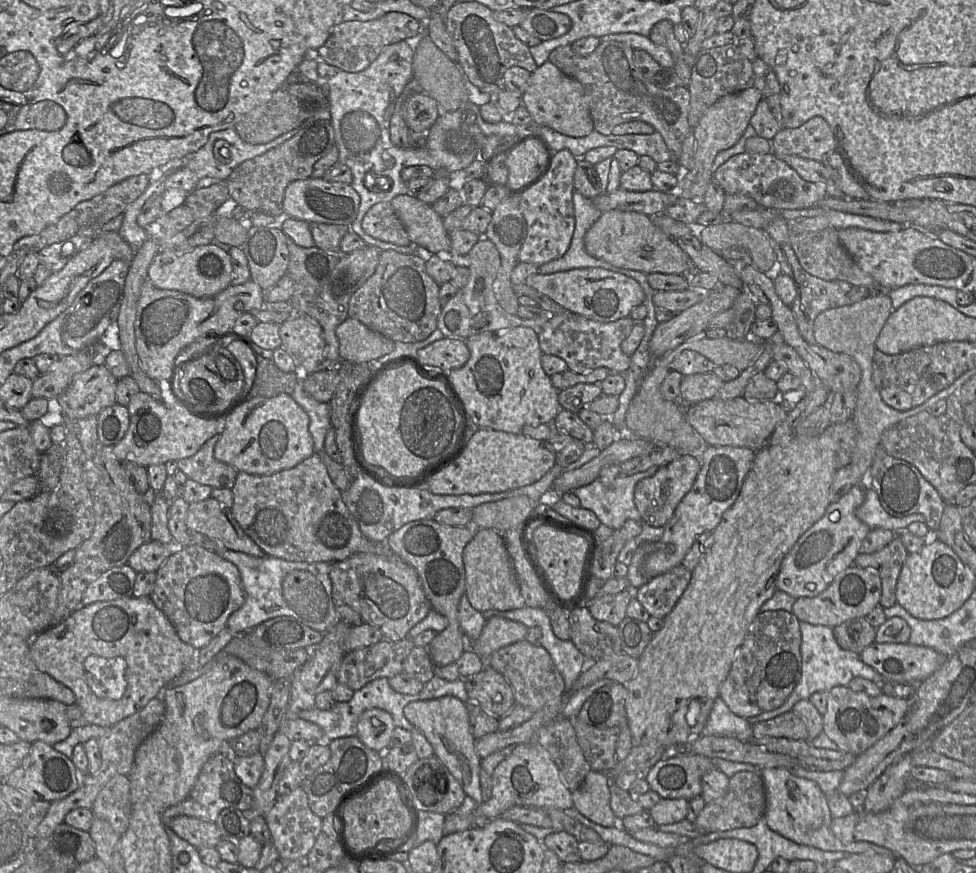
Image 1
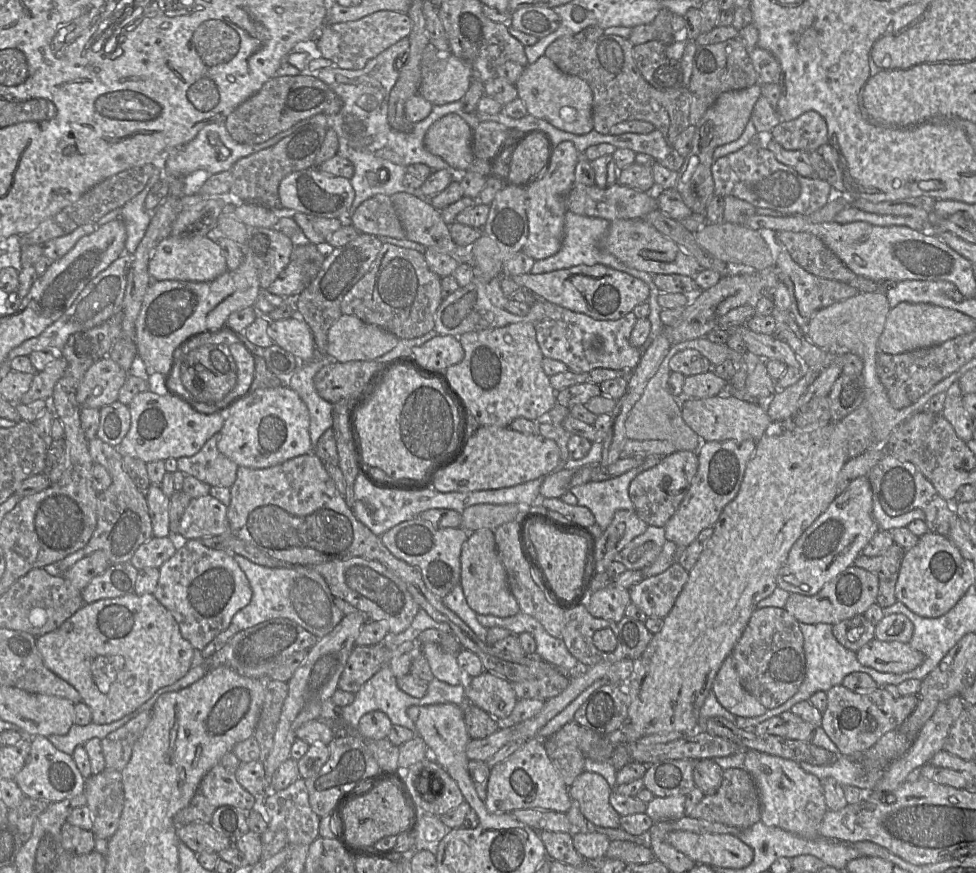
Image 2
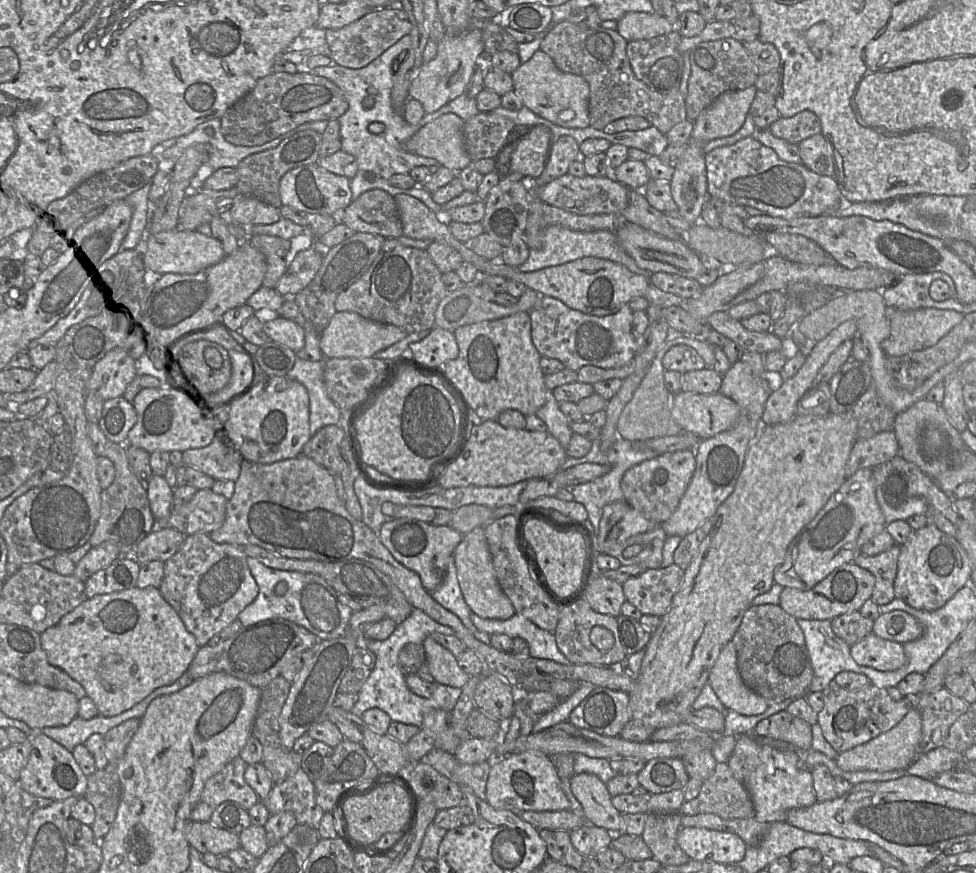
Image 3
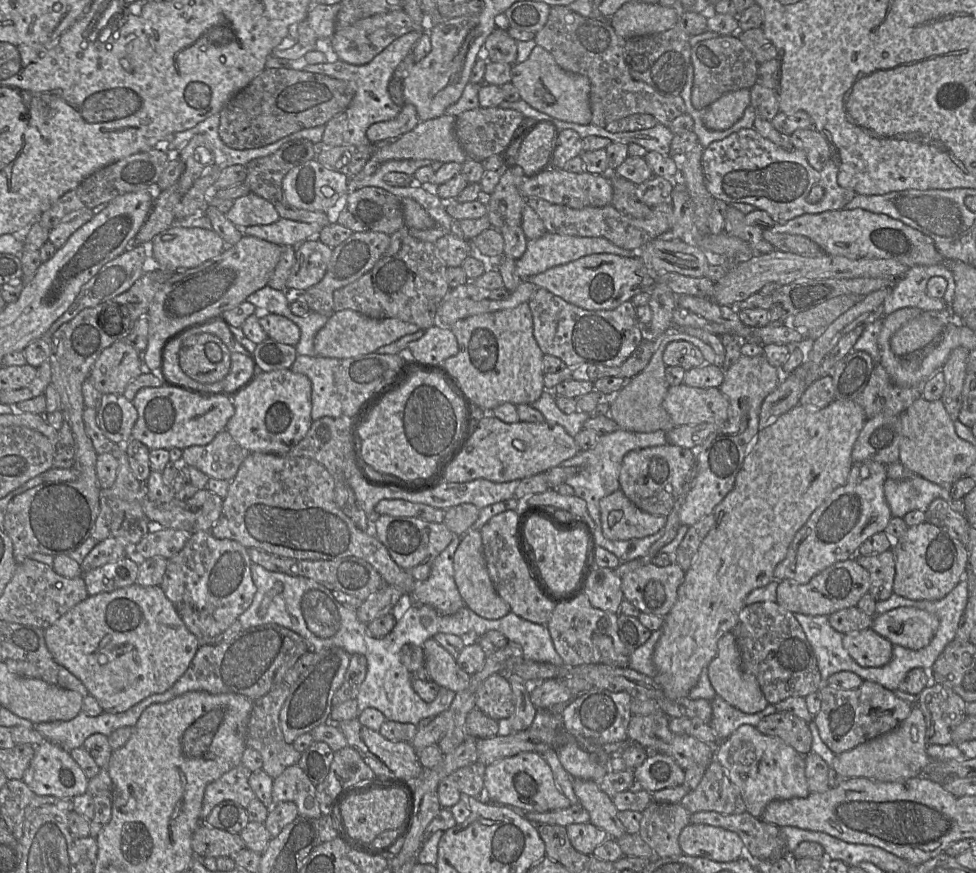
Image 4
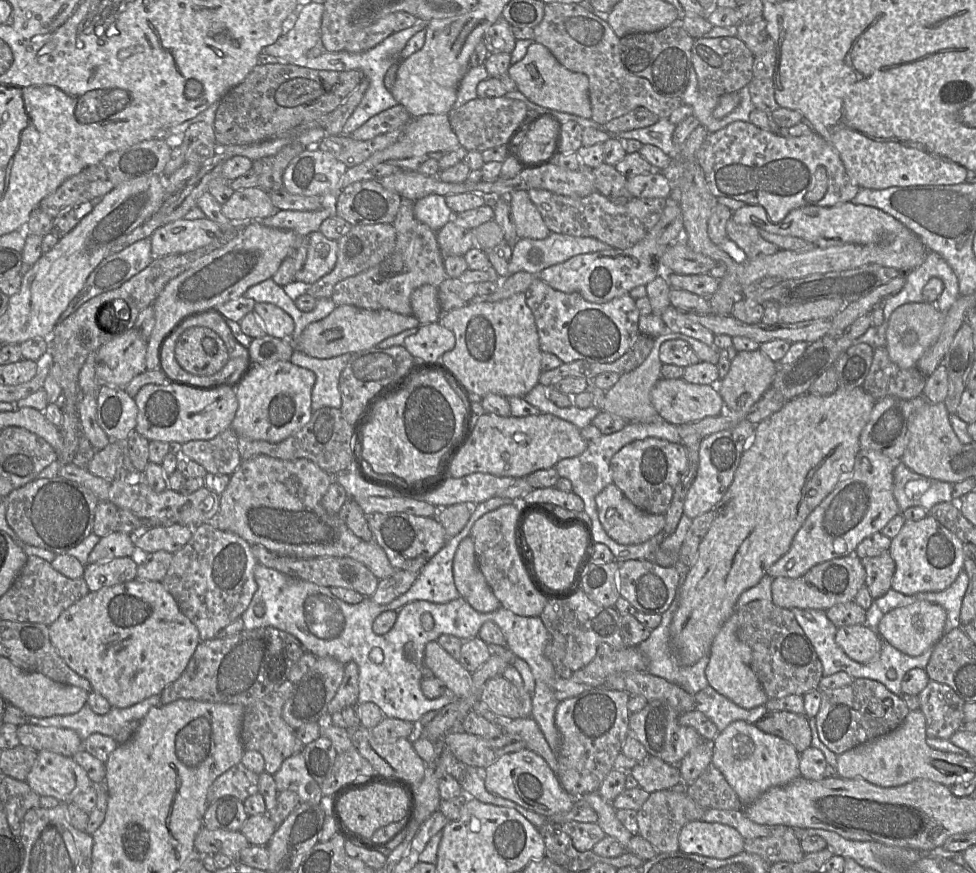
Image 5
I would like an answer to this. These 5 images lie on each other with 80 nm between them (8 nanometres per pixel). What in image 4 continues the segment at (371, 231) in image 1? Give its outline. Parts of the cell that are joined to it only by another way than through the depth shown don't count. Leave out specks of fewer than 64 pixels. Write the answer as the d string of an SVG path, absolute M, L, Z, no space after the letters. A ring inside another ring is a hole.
M378 186L349 191L338 223L353 232L376 231L389 236L404 224L401 199Z

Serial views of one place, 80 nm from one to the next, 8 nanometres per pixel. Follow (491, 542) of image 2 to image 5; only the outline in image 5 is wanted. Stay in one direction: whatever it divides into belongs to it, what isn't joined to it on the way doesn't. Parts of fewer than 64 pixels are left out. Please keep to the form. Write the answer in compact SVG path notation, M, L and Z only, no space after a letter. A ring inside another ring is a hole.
M470 536L465 537L456 550L453 577L460 596L476 611L490 613L502 607L479 569L474 542Z

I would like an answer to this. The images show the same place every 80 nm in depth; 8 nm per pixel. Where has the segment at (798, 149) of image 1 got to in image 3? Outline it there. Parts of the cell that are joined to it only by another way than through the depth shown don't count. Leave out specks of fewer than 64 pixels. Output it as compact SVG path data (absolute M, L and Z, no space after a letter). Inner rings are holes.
M805 110L790 118L779 117L769 127L777 138L798 145L801 141L821 133L820 119L811 111Z

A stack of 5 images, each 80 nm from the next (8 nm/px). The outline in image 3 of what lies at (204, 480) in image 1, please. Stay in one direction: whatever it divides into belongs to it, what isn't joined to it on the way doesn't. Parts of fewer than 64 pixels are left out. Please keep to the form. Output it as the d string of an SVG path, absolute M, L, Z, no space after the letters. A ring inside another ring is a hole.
M216 433L212 441L203 448L189 449L182 452L182 465L202 472L214 480L235 482L239 476L242 461L243 459L226 444L222 433Z

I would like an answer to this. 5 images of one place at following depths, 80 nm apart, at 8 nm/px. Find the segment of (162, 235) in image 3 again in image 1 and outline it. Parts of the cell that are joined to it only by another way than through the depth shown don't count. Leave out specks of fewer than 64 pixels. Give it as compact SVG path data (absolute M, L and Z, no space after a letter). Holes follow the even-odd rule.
M212 242L186 252L159 251L149 266L148 280L158 289L176 290L196 298L211 298L231 285L231 273L229 254Z

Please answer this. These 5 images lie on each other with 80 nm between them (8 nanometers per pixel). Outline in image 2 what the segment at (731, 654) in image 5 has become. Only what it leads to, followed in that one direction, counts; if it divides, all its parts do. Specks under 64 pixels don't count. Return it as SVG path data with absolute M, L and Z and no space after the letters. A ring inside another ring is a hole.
M732 655L723 661L713 681L712 691L721 705L736 717L757 717L767 711L742 686Z

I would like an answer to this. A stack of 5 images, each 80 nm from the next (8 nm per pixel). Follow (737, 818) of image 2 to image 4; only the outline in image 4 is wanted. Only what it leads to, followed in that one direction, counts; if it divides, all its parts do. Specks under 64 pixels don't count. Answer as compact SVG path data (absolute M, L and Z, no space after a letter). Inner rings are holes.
M715 759L707 767L697 788L688 792L681 804L691 814L714 811L733 815L747 811L738 787L731 782L726 770Z

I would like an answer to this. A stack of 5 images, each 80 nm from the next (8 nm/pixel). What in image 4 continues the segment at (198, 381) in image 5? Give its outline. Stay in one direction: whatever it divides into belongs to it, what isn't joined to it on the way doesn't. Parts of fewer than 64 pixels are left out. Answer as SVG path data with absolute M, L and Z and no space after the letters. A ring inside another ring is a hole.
M237 352L230 354L231 367L229 373L221 381L212 384L203 384L184 376L180 370L178 375L179 383L183 386L206 394L222 394L230 396L238 390L246 387L254 377L255 361L251 356Z

